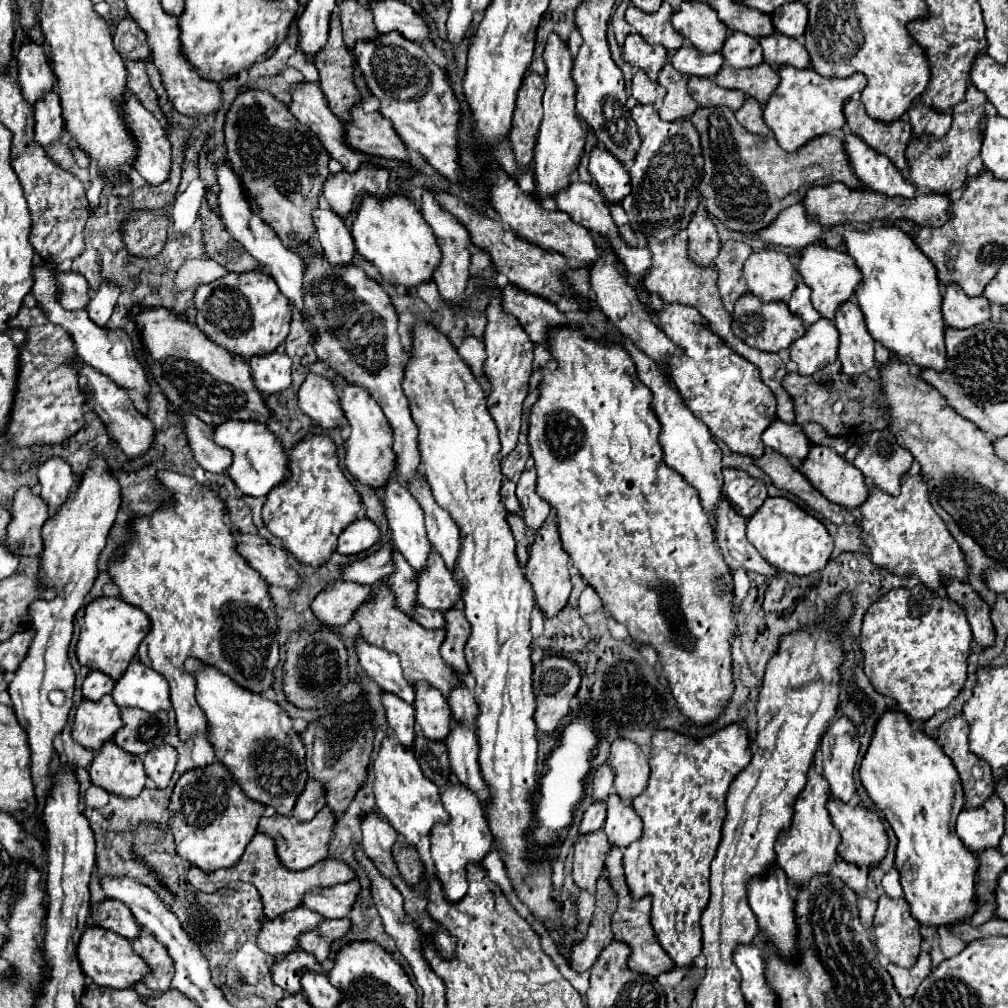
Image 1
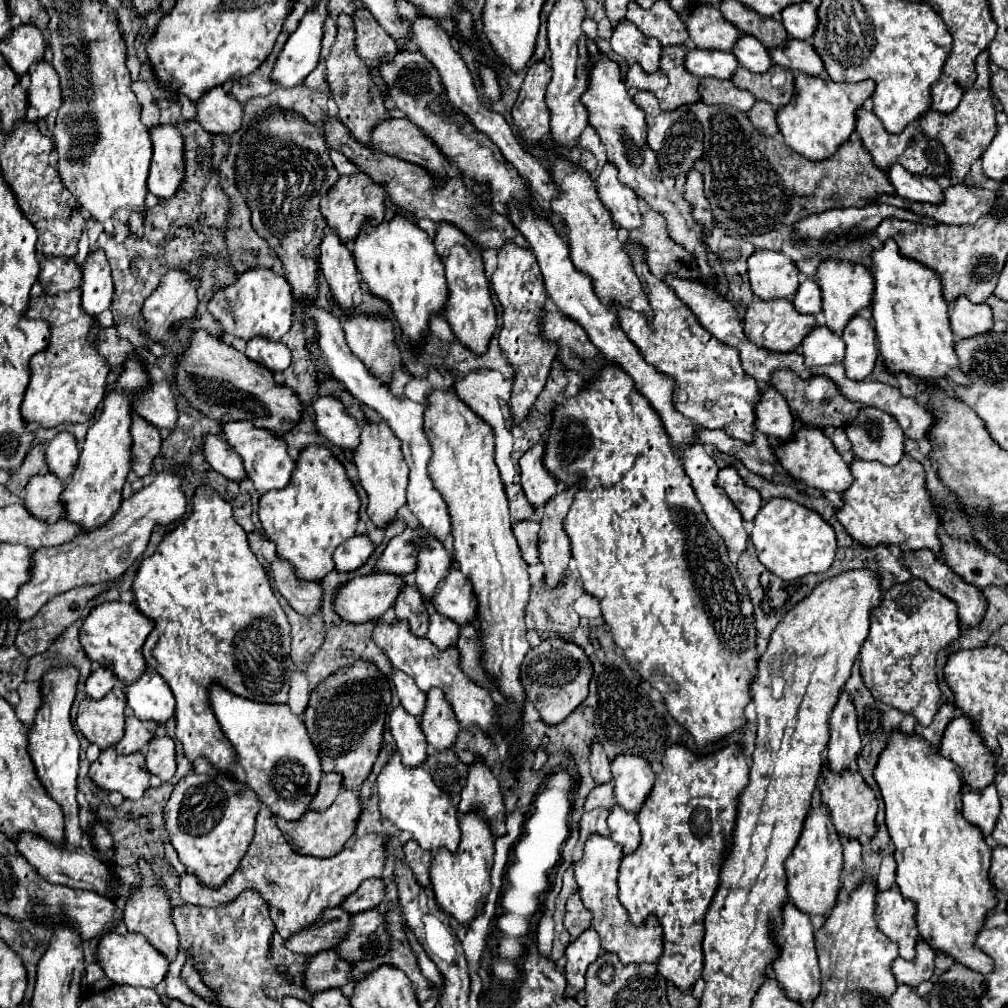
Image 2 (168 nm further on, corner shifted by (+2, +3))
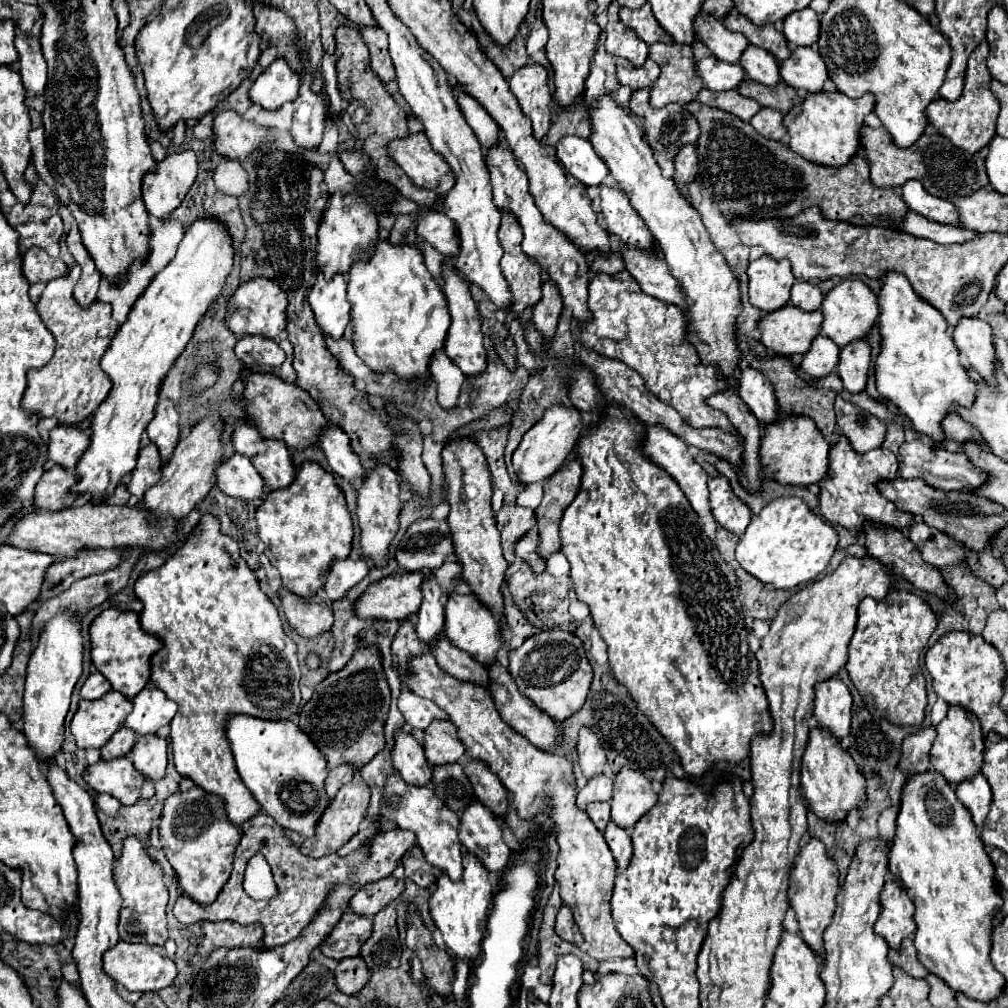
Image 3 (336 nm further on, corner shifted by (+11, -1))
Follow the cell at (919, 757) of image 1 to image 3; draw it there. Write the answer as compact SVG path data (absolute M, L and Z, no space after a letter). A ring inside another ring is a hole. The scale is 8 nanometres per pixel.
M933 768L909 774L901 788L897 830L889 850L889 870L915 904L915 948L919 952L921 964L931 974L945 980L955 992L965 992L969 998L993 1000L993 996L1001 994L1005 980L989 960L991 920L993 914L1001 908L1001 896L993 880L993 864L983 848L967 808L957 802L955 790L945 780L945 776Z

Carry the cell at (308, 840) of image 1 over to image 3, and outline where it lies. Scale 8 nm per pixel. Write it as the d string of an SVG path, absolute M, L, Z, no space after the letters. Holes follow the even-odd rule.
M349 782L349 784L345 784L345 786L339 788L337 796L331 800L331 804L329 804L329 806L325 808L325 812L321 814L319 822L315 824L315 836L303 838L303 836L299 836L299 834L295 834L295 832L291 832L291 830L283 830L283 834L285 834L287 838L291 838L291 842L293 842L303 854L307 854L307 856L311 856L311 858L323 858L325 854L337 852L345 842L349 842L349 840L357 834L361 822L365 820L367 804L369 804L369 786L367 786L365 782L357 782L357 784L355 784L355 782Z

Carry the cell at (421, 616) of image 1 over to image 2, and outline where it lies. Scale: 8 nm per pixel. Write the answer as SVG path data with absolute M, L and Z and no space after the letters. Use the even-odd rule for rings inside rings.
M434 612L430 616L430 630L426 634L426 638L438 648L438 650L446 650L456 646L458 642L458 624L452 622L450 618Z

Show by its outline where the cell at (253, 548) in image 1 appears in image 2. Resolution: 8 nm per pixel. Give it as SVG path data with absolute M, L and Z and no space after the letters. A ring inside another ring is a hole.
M276 558L270 562L270 576L276 582L278 592L288 600L288 604L302 616L312 616L320 610L322 586L318 582L296 580L294 568L286 560Z

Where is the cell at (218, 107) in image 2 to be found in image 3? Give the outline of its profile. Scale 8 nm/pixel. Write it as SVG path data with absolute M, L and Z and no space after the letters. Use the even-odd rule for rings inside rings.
M223 110L213 118L213 150L227 158L245 160L245 156L269 140L267 128L245 120L235 110Z

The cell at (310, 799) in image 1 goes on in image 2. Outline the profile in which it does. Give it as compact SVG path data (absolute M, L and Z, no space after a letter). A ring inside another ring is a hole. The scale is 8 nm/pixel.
M324 774L320 788L318 788L318 794L310 804L310 810L322 812L322 810L330 808L330 804L336 800L340 788L342 788L342 778L338 774Z

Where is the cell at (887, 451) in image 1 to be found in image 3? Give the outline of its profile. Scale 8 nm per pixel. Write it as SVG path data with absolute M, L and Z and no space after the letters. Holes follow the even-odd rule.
M837 396L835 400L835 414L837 414L839 432L849 440L851 448L857 454L881 448L887 432L887 426L881 424L881 420L869 416L865 410L843 400L841 396Z

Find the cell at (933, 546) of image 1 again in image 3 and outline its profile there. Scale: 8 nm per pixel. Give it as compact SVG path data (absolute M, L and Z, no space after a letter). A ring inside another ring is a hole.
M841 436L839 442L831 446L829 460L831 460L829 462L831 478L825 478L819 482L819 488L821 488L819 510L825 520L829 520L831 524L839 524L853 532L863 532L865 522L885 524L901 532L907 532L911 524L915 524L913 514L897 510L895 504L883 498L883 494L877 488L879 482L893 480L899 474L899 460L893 452L879 448L877 452L867 452L865 456L857 456L853 448L849 448L849 442L845 440L845 436Z

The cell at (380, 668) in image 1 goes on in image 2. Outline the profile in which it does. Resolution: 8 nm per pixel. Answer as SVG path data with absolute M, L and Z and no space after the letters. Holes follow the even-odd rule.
M394 670L394 684L396 684L404 710L416 718L422 718L422 712L426 708L426 694L414 684L414 680L410 676L406 676L404 672L398 672L398 670Z

